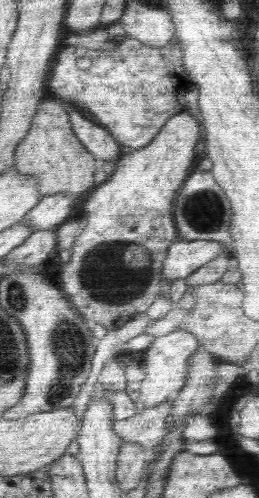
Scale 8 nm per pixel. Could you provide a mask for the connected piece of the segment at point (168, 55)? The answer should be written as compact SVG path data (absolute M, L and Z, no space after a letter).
M128 36L114 38L113 43L114 49L110 49L110 51L108 51L108 49L92 51L92 49L88 48L84 51L82 47L74 46L66 46L63 48L54 56L54 58L56 58L56 65L52 67L52 77L50 77L48 87L52 89L52 93L54 93L56 98L59 98L63 102L73 104L78 110L86 113L86 116L90 117L94 122L106 128L120 144L132 147L132 149L136 150L140 149L140 147L146 147L148 143L160 133L160 129L164 127L164 124L168 119L174 117L174 115L178 115L178 113L182 113L182 111L186 111L185 95L188 93L188 87L193 84L193 81L190 80L188 72L186 72L186 68L184 68L184 60L182 59L182 57L184 57L184 50L182 50L182 46L178 44L178 38L176 38L176 36L174 36L167 44L160 47L148 46L138 41L136 38Z

